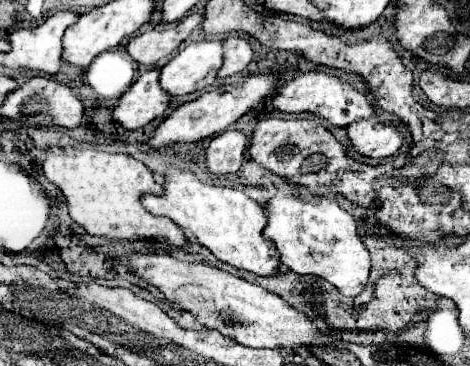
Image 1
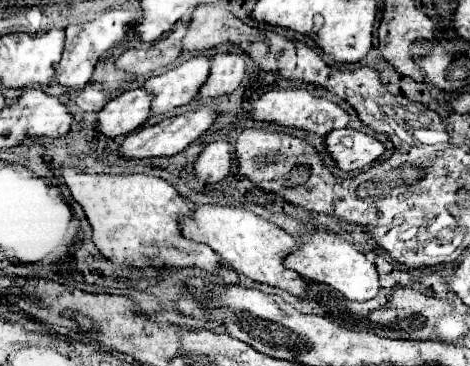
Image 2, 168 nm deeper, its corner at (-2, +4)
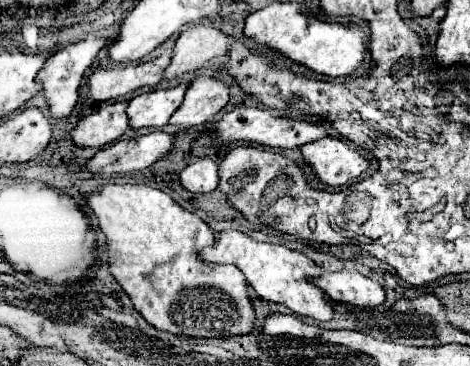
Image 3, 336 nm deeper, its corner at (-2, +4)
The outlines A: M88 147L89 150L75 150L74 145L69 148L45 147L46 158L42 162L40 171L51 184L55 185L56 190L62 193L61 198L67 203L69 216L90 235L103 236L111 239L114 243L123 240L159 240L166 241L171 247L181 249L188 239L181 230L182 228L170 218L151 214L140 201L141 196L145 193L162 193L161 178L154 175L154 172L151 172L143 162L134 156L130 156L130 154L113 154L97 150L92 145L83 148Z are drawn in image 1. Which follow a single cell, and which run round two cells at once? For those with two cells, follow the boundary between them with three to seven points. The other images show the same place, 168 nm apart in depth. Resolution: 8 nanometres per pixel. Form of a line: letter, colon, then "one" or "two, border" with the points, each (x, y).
A: one

